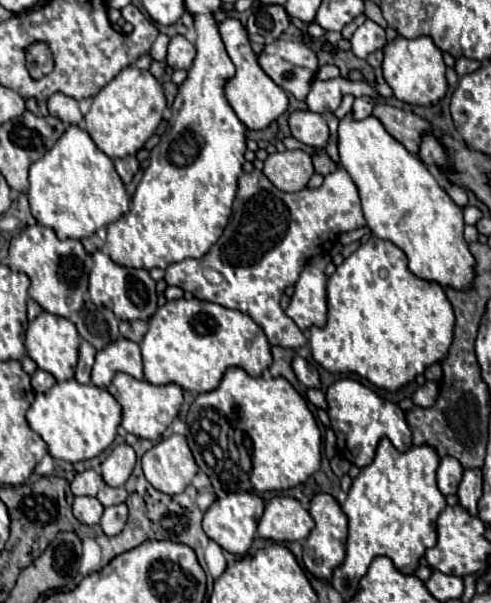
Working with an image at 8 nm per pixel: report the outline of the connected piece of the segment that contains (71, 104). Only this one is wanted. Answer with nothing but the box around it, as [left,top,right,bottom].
[47,94,83,126]

